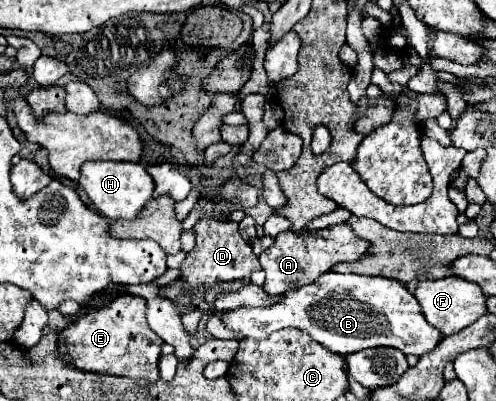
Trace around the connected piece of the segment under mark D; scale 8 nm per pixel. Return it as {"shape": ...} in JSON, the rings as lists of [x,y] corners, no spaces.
{"shape":[[[202,218],[194,226],[196,230],[196,246],[182,262],[182,280],[188,288],[212,286],[214,282],[222,280],[240,280],[250,278],[252,270],[258,270],[258,256],[252,252],[252,246],[246,244],[238,232],[236,222],[220,222],[214,218]]]}

